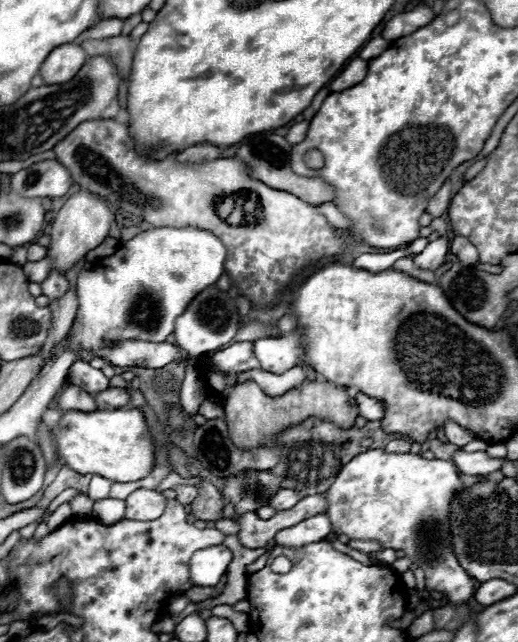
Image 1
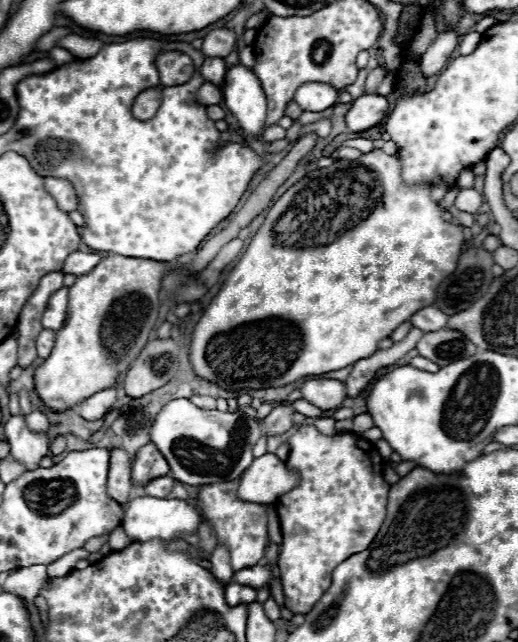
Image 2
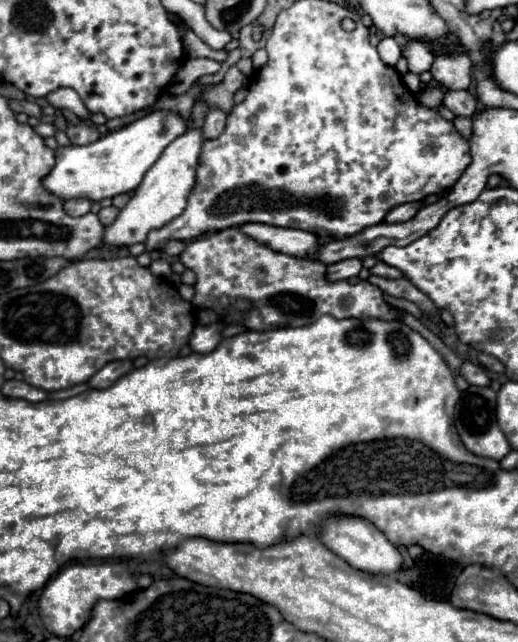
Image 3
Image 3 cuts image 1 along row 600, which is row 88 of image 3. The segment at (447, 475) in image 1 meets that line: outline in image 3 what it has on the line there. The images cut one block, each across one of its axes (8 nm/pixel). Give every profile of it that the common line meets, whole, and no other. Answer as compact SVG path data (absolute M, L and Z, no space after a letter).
M466 54L436 56L430 72L434 80L444 84L448 90L468 90L472 76L472 62Z

